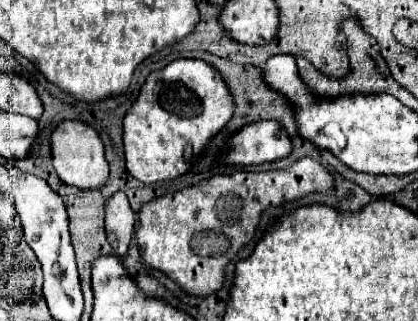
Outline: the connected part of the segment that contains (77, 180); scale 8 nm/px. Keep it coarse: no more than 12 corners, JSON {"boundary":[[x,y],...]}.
{"boundary":[[63,121],[51,135],[59,179],[99,191],[109,179],[95,129]]}

